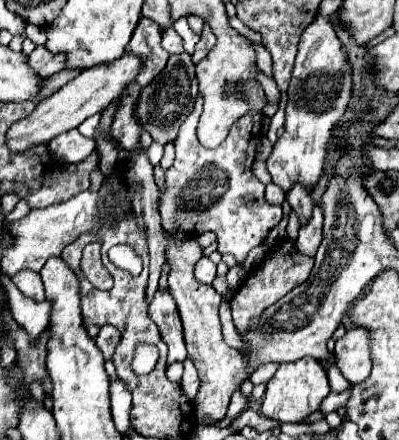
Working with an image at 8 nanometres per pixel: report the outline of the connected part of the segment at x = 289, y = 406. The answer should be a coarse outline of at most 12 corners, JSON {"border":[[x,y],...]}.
{"border":[[313,357],[281,363],[261,415],[303,423],[331,393]]}

